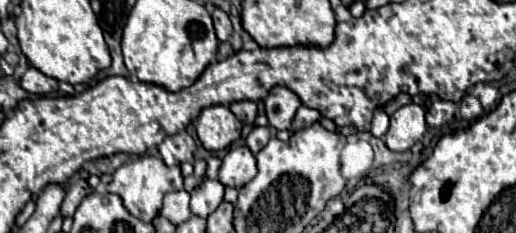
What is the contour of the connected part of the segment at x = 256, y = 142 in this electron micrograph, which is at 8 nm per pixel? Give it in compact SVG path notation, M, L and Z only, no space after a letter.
M255 127L255 129L249 133L249 137L245 139L245 145L247 145L253 153L259 153L259 151L267 145L269 139L271 139L271 133L269 133L267 127Z

